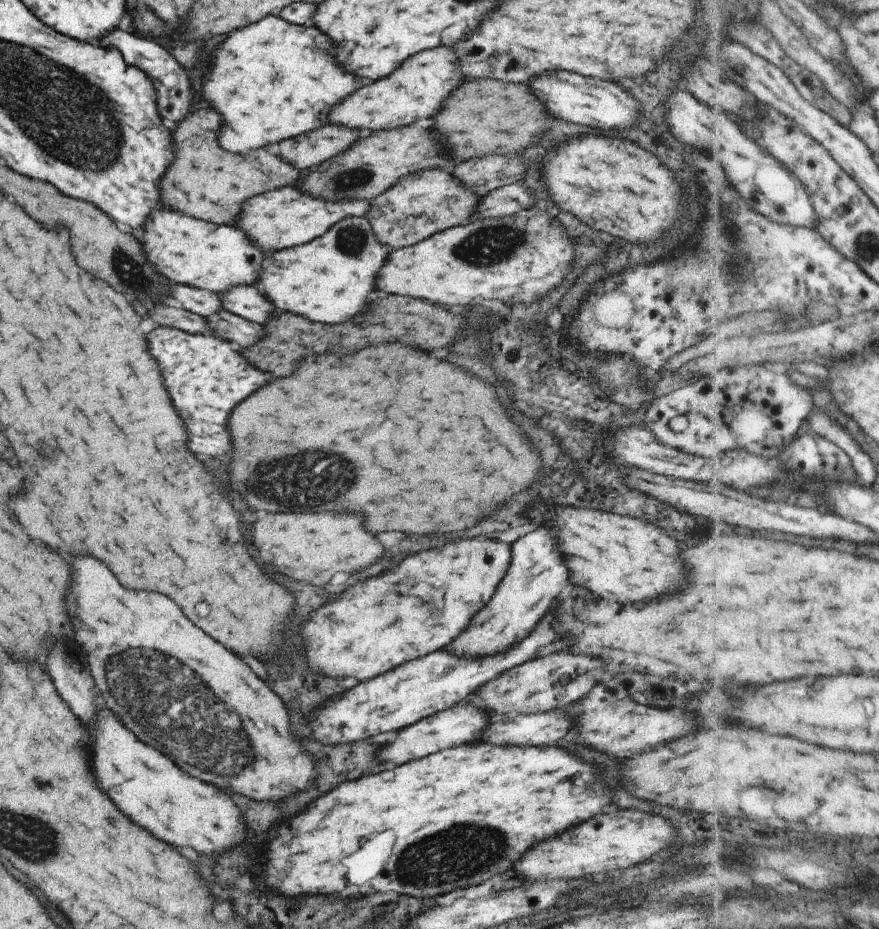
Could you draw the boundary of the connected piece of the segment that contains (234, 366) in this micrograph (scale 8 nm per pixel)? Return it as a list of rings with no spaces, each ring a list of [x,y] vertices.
[[[165,327],[151,330],[145,340],[147,350],[151,346],[151,358],[163,370],[163,386],[171,404],[187,428],[187,450],[205,456],[225,454],[231,448],[225,428],[231,408],[269,382],[271,376],[251,368],[235,346],[211,334],[189,334]]]

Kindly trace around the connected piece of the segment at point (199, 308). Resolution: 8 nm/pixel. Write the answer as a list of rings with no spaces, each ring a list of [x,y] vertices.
[[[173,283],[170,287],[167,286],[166,290],[170,292],[173,300],[181,304],[181,308],[201,318],[206,318],[222,308],[219,296],[203,289]]]

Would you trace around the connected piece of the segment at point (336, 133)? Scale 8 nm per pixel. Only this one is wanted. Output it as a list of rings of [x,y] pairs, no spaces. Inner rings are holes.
[[[337,125],[318,126],[317,130],[313,129],[311,132],[304,132],[301,136],[295,136],[291,140],[281,140],[281,142],[273,144],[273,148],[270,151],[287,164],[294,166],[298,171],[307,170],[311,166],[317,166],[319,163],[333,158],[338,152],[344,152],[347,146],[358,136],[357,132],[353,132],[353,130],[345,127],[341,128]]]

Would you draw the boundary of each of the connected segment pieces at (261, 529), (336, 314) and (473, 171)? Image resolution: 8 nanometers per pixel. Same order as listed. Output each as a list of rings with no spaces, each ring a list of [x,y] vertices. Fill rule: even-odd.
[[[283,512],[283,514],[267,514],[265,518],[253,522],[251,542],[253,542],[253,546],[259,552],[265,550],[265,552],[271,554],[271,564],[283,576],[287,576],[287,578],[295,576],[295,580],[317,584],[317,586],[327,584],[329,578],[335,572],[341,572],[341,570],[343,572],[353,572],[353,570],[359,570],[363,566],[369,566],[383,552],[381,544],[371,534],[363,532],[363,528],[361,528],[361,516],[359,514],[355,514],[355,538],[353,538],[353,514],[349,514],[349,512],[343,512],[343,514],[335,514],[335,512],[305,512],[305,514]]]
[[[364,216],[345,217],[334,222],[322,235],[311,239],[308,243],[265,254],[263,261],[260,262],[261,273],[254,281],[277,312],[290,316],[302,316],[316,323],[336,325],[368,309],[368,302],[375,291],[375,277],[391,250],[392,248],[379,244],[375,240],[368,220]]]
[[[483,156],[459,162],[450,175],[481,197],[491,189],[516,183],[524,172],[521,166],[521,160],[517,158],[507,160],[503,156]]]

